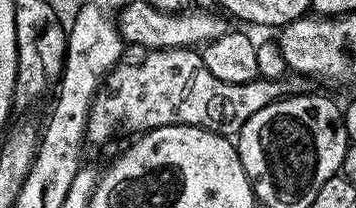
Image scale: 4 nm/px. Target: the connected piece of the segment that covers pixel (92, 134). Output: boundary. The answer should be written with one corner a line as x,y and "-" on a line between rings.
197,49
151,50
139,62
134,62
131,66
119,64
106,75
88,112
86,141
91,147
102,146
117,130
145,132
165,126
195,126
211,130
213,134
236,136
244,128
244,124
248,124
248,120
252,120
252,116
260,112
260,108
268,108
268,104
287,95
301,94
307,89
306,85
307,79
302,76
290,76
281,81
256,77
248,84
227,84
225,80
219,80
217,76
212,76
212,72
208,72

